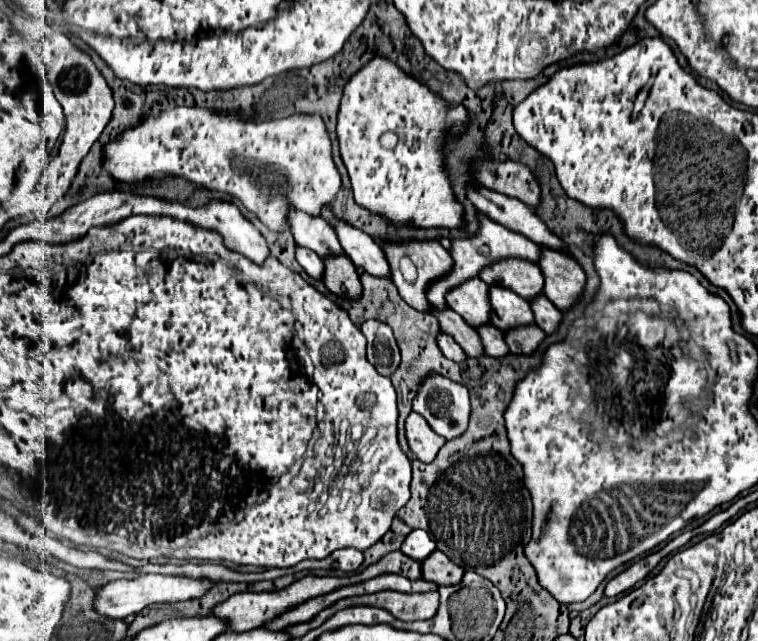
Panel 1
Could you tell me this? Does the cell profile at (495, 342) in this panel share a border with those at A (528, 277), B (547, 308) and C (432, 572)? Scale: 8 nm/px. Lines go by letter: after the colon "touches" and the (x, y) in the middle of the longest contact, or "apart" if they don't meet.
A: apart
B: apart
C: apart

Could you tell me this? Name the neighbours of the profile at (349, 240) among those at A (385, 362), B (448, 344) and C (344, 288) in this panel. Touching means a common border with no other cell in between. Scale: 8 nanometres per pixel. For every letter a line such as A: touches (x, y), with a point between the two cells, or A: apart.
A: apart
B: apart
C: touches (351, 261)

